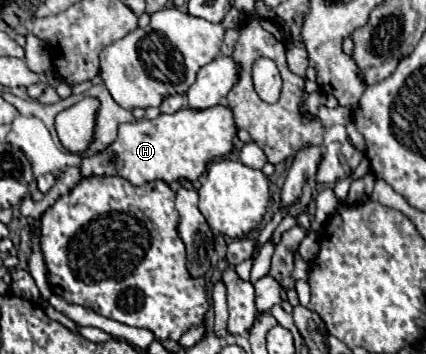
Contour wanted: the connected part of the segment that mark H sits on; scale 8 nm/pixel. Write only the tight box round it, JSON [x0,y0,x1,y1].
[78,106,236,186]

